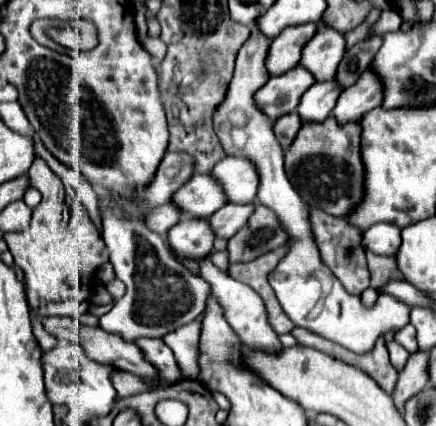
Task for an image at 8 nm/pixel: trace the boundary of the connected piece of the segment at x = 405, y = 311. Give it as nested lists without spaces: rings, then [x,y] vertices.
[[[254,27],[246,43],[240,47],[236,57],[234,79],[224,99],[226,103],[218,105],[218,109],[214,111],[214,131],[228,155],[246,157],[256,165],[260,173],[260,189],[256,199],[260,205],[276,211],[282,227],[290,235],[288,241],[290,251],[270,273],[270,285],[284,313],[294,321],[296,327],[310,329],[334,343],[340,343],[342,347],[354,353],[366,353],[374,347],[380,335],[402,329],[410,319],[411,308],[386,293],[380,293],[374,307],[364,307],[360,297],[346,293],[346,289],[334,277],[334,273],[322,263],[310,231],[310,221],[308,221],[310,207],[294,191],[284,173],[284,151],[272,131],[274,123],[266,119],[266,115],[262,115],[258,107],[254,107],[254,91],[258,91],[258,87],[264,87],[266,79],[270,79],[270,73],[264,63],[270,43],[272,41],[266,39],[266,35],[258,31],[258,27]]]

